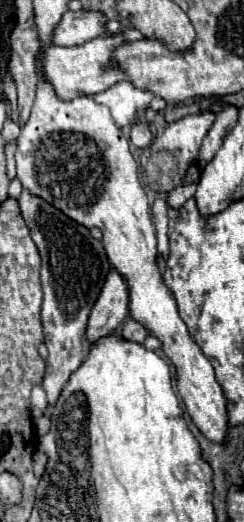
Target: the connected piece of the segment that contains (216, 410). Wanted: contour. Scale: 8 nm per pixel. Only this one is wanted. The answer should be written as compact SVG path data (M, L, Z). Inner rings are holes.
M39 69L39 81L37 81L37 97L33 103L33 111L25 127L21 127L21 133L17 137L17 177L21 179L23 187L27 187L33 195L43 197L45 201L53 203L57 209L61 209L67 217L73 221L85 225L85 227L99 227L103 231L103 245L107 251L109 262L129 283L129 313L135 321L143 323L151 335L155 335L163 343L165 355L173 361L177 369L177 389L183 397L185 409L191 415L197 429L213 443L227 443L227 399L221 391L221 385L215 381L213 365L203 355L199 345L189 335L185 323L179 317L177 303L163 283L163 277L157 269L157 237L155 237L155 225L151 219L151 209L147 203L145 189L137 181L137 163L129 151L129 141L123 137L121 129L115 125L109 109L105 105L95 103L87 95L79 95L71 101L63 101L53 85L47 81L45 73Z

